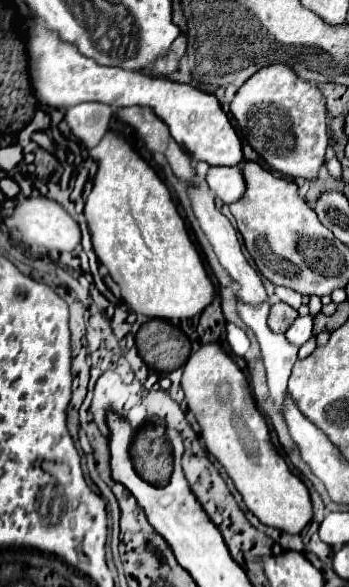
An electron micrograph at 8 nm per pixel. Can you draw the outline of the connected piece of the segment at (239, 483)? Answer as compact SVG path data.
M207 343L185 363L181 387L185 391L189 411L201 425L207 451L225 467L247 509L267 527L281 529L291 535L301 533L313 519L309 491L303 481L291 473L285 459L273 447L267 421L257 411L247 377L237 363L221 349L221 345Z

